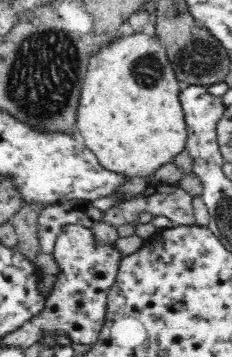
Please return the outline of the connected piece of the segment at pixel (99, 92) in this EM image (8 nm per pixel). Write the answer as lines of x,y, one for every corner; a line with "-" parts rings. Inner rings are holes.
134,32
130,36
114,36
94,56
90,56
77,108
78,137
83,139
106,170
127,178
152,176
160,166
173,162
186,148
187,126
178,82
166,49
156,34
148,37
144,32

